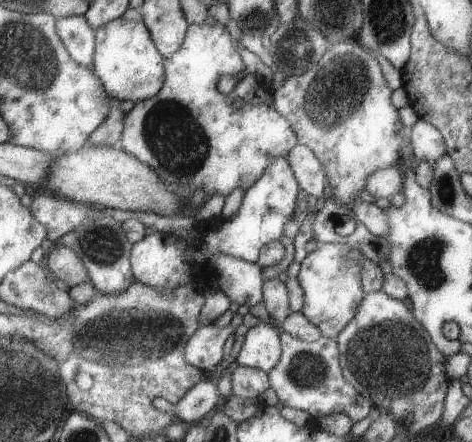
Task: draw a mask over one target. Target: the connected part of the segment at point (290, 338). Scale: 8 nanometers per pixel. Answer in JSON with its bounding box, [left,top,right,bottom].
[269,333,371,422]

